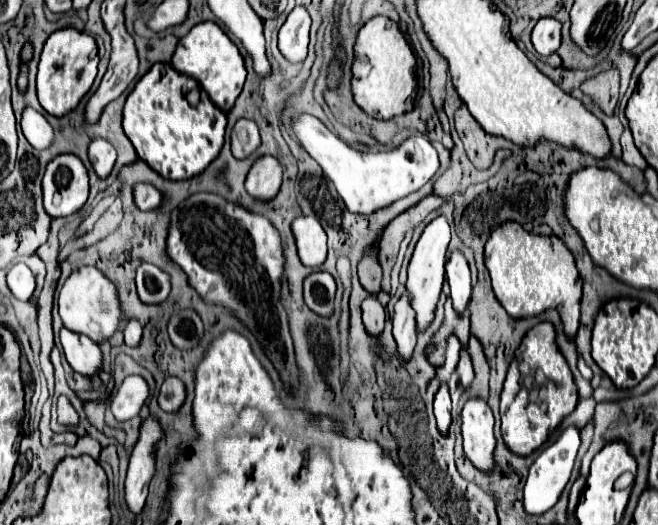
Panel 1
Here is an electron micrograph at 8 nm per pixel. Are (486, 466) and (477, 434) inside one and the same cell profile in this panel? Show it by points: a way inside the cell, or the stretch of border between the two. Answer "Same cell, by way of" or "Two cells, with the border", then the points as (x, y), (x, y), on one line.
Same cell, by way of (481, 450)

